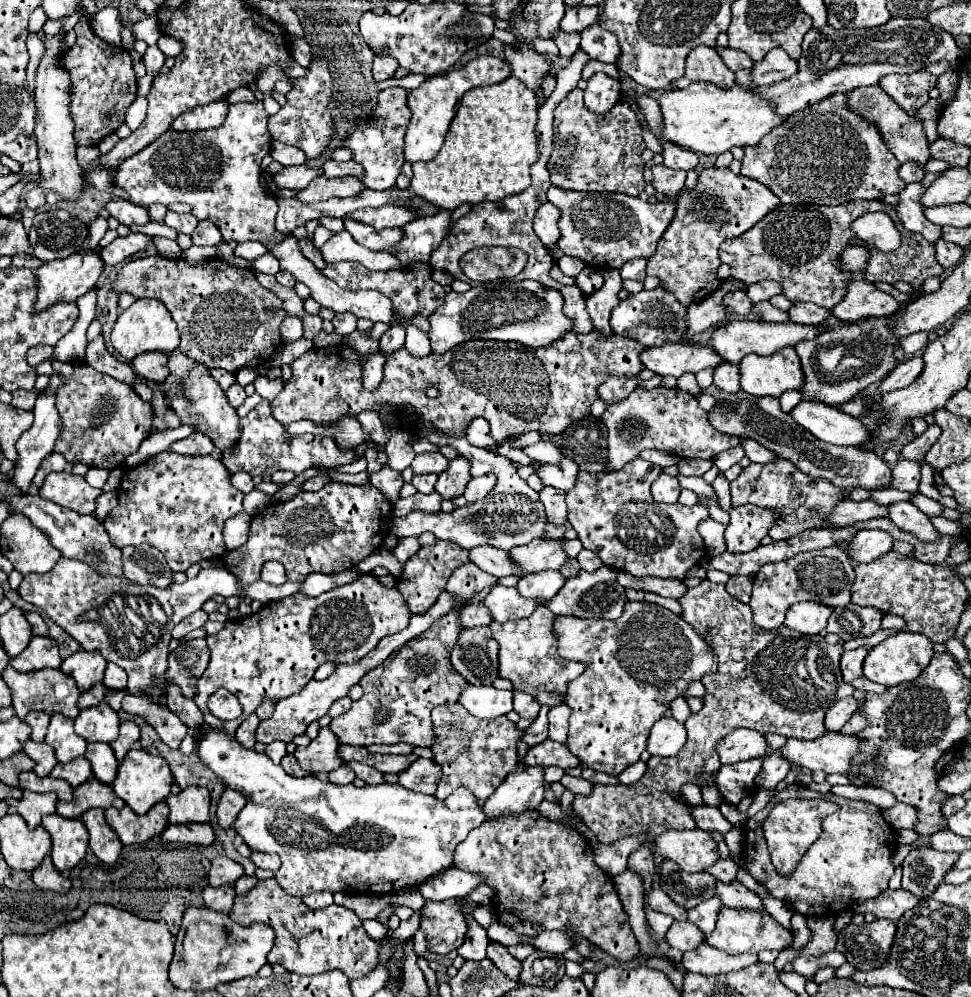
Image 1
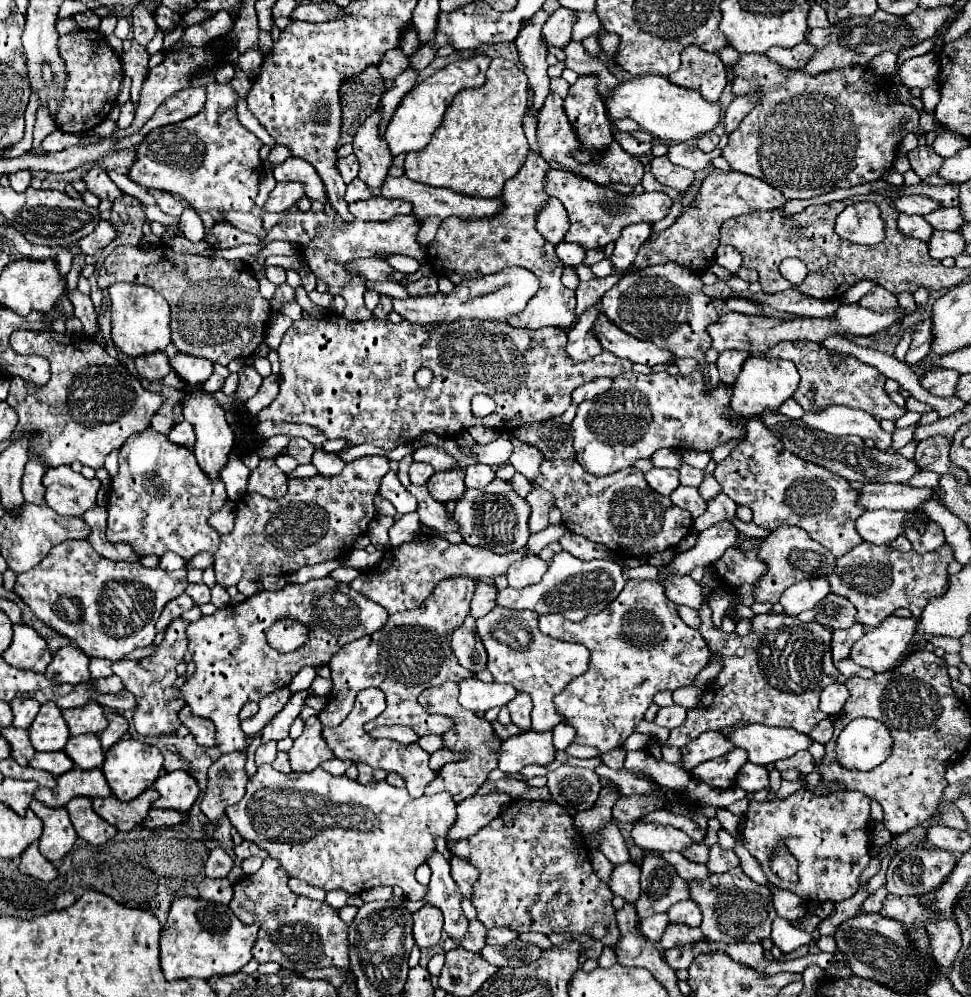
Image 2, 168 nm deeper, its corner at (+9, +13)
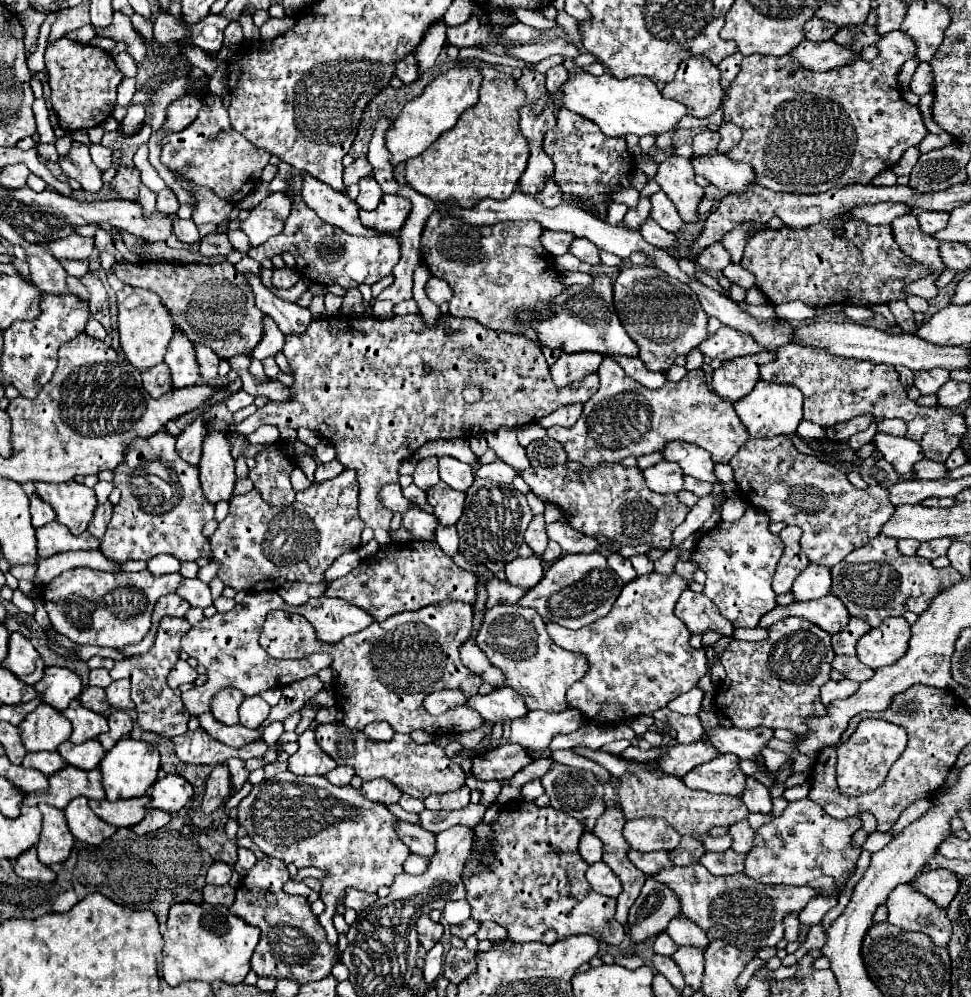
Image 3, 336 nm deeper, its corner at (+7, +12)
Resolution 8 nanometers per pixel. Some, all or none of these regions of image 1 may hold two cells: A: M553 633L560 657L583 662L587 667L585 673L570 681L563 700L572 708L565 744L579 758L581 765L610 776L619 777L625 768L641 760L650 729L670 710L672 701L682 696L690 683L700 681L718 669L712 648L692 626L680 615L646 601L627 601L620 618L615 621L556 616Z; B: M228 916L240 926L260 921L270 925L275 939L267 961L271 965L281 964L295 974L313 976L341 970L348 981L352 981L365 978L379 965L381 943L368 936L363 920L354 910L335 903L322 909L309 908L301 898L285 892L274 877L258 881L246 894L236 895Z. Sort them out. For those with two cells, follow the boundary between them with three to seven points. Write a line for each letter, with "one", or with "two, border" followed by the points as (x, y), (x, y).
A: one
B: one

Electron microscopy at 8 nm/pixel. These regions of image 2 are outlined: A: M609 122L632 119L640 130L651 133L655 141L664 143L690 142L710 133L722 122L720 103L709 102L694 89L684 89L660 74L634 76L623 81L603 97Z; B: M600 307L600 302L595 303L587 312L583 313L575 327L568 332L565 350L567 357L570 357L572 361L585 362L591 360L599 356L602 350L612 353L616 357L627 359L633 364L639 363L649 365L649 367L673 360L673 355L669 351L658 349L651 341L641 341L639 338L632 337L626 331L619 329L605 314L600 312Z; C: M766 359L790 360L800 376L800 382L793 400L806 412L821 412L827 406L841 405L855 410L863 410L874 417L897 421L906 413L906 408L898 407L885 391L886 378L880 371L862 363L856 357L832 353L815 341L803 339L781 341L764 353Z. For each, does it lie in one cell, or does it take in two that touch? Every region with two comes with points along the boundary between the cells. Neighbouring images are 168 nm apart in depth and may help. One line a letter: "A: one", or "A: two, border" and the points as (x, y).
A: one
B: two, border (599, 311), (589, 330), (602, 349)
C: one

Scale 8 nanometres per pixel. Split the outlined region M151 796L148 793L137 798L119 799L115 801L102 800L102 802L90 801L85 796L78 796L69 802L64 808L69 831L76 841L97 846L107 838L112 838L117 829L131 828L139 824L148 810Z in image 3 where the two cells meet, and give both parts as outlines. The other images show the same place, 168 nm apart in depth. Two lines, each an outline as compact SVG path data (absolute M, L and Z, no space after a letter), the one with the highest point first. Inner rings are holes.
M146 793L137 798L90 801L90 808L102 821L118 829L124 829L131 828L143 820L150 802L151 796Z
M78 796L64 808L69 831L76 841L97 846L107 838L112 838L117 832L115 826L107 824L97 817L90 808L90 800Z

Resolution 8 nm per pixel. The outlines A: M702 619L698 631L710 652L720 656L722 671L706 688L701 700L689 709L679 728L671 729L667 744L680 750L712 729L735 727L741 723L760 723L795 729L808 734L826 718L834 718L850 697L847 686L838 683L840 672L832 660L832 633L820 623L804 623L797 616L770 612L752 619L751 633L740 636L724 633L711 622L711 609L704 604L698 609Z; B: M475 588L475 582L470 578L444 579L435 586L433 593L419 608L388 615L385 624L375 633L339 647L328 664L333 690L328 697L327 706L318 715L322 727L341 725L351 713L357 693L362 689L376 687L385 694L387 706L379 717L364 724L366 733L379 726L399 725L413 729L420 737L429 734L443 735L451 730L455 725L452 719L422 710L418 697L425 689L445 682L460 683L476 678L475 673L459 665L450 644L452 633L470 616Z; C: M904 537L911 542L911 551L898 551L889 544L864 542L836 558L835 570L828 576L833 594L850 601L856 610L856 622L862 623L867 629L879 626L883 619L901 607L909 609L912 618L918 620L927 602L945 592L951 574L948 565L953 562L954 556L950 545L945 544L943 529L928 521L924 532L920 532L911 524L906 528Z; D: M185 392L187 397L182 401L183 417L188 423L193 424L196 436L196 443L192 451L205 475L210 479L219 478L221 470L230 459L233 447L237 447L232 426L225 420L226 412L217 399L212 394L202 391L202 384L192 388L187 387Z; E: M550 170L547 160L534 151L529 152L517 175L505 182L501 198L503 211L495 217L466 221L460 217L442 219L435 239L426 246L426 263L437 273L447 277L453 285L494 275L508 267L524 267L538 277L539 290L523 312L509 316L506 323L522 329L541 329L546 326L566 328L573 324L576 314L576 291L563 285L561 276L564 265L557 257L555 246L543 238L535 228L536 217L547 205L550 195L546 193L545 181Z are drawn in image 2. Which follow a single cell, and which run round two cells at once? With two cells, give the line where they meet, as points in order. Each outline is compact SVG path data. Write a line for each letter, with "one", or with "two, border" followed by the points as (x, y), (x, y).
A: two, border (835, 682), (826, 686), (819, 695), (818, 707), (828, 717)
B: one
C: two, border (944, 544), (924, 553), (912, 550)
D: one
E: one

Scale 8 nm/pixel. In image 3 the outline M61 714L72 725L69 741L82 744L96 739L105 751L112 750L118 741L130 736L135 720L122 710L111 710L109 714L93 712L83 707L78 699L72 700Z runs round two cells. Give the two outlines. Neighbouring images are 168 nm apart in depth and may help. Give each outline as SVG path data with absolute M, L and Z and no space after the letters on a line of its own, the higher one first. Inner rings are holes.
M78 699L72 700L66 710L61 711L64 718L72 725L72 734L69 741L82 744L94 740L100 734L108 731L107 714L99 714L83 707Z
M111 710L107 714L109 730L100 734L96 740L101 743L105 751L112 750L118 741L130 736L134 720L127 711Z

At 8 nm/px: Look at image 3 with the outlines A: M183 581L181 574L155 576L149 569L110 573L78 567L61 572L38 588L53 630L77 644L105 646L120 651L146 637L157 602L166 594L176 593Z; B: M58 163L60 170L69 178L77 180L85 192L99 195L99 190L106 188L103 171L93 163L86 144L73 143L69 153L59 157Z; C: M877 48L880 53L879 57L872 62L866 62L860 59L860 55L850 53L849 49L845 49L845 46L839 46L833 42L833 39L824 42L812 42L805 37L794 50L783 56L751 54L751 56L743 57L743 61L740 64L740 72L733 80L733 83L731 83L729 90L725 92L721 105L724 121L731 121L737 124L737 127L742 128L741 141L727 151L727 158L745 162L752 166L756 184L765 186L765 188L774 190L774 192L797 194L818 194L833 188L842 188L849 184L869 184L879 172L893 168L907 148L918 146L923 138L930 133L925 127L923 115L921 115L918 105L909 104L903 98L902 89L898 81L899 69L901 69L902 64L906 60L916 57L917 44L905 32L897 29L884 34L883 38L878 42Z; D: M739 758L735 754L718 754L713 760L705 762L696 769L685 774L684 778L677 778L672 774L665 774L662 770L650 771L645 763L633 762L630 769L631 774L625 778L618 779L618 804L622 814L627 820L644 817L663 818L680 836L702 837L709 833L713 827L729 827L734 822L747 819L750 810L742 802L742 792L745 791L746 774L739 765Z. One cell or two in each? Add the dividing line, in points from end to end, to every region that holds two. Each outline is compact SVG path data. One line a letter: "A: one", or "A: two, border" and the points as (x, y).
A: one
B: one
C: two, border (787, 54), (807, 69), (814, 71), (824, 71), (857, 58), (859, 59)
D: two, border (682, 779), (685, 784), (695, 789), (712, 793), (728, 793), (739, 797)

